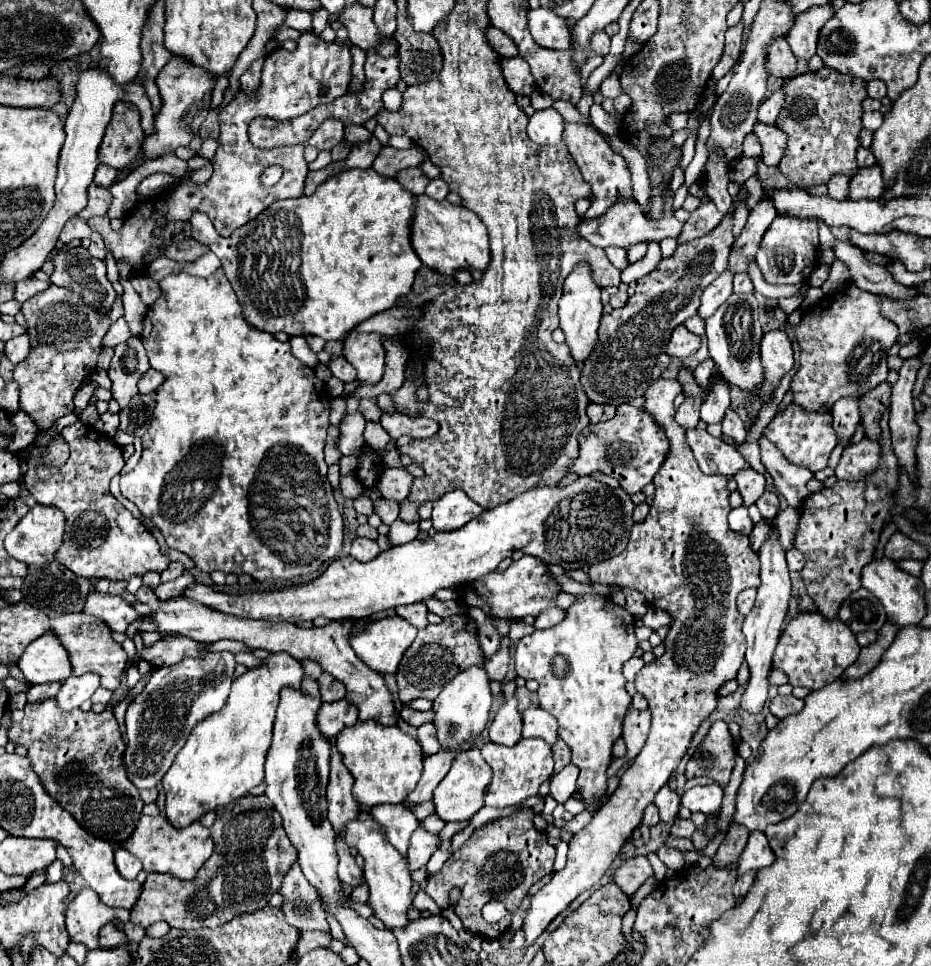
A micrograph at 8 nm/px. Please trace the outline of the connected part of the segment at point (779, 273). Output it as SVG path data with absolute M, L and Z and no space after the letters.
M777 216L767 228L767 232L763 234L763 240L757 252L757 266L761 268L763 278L769 284L799 284L809 278L815 264L819 264L817 222Z

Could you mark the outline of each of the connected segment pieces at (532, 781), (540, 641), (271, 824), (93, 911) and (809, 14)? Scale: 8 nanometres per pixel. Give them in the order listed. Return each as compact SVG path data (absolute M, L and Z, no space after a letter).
M523 738L513 748L487 742L483 744L481 754L489 764L489 768L493 770L493 778L487 784L487 798L485 798L485 804L493 808L515 806L529 796L537 796L539 786L553 774L551 746L547 746L547 742L543 742L541 738Z
M587 594L577 596L577 602L567 610L567 618L561 624L549 630L535 630L517 644L517 674L539 682L539 706L559 722L559 738L569 744L571 764L579 768L575 794L589 812L607 798L611 748L621 738L623 718L631 706L621 668L637 650L633 624L635 618L609 596Z
M241 800L241 804L233 802L231 806L219 806L219 810L215 810L217 822L211 826L211 836L215 842L215 850L211 858L203 864L197 876L187 882L171 874L147 874L143 892L131 910L131 922L143 928L149 928L159 920L165 920L171 928L183 928L183 930L219 928L227 920L231 922L231 918L239 914L255 912L267 906L269 898L275 892L279 892L283 874L287 874L287 870L297 862L295 848L291 846L291 840L283 830L283 820L279 818L279 812L269 810L267 804L269 800Z
M83 888L71 900L67 910L67 932L71 942L85 944L89 950L99 948L97 934L101 926L113 918L121 918L121 922L127 923L130 921L130 911L105 906L91 888Z
M829 2L827 6L813 6L811 10L805 10L795 20L795 26L787 34L787 42L797 58L811 58L817 52L817 38L819 30L825 26L829 18L833 18L835 8Z

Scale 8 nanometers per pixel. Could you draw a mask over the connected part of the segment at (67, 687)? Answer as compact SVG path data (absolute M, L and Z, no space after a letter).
M83 674L83 676L69 676L59 694L55 696L57 704L63 710L73 710L79 708L85 700L89 700L93 696L93 692L99 688L99 676L97 674Z

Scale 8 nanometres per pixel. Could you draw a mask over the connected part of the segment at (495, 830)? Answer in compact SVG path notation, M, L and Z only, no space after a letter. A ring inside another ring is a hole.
M517 810L509 818L501 818L495 820L493 824L477 828L471 834L471 838L457 852L451 854L451 858L445 862L441 872L427 880L425 892L441 908L451 906L449 900L451 888L461 890L461 898L451 908L461 918L467 932L485 936L489 940L499 938L505 930L511 928L511 916L519 908L527 890L553 870L555 848L547 842L545 832L539 832L533 826L533 816L535 816L533 810ZM489 900L501 900L505 904L507 916L503 920L493 924L483 920L481 908Z

